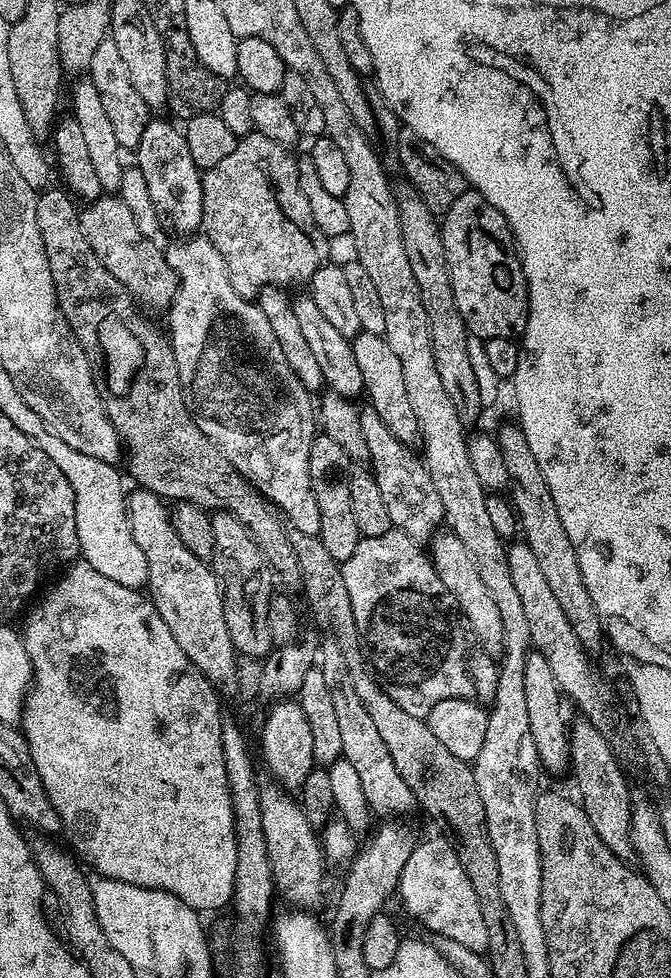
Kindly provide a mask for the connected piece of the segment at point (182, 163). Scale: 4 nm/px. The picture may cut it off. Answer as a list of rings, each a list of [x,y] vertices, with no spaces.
[[[149,119],[134,150],[134,164],[142,170],[142,178],[146,178],[163,227],[180,232],[176,234],[192,234],[202,225],[202,172],[194,166],[194,158],[190,158],[190,146],[186,146],[183,131],[168,120]]]

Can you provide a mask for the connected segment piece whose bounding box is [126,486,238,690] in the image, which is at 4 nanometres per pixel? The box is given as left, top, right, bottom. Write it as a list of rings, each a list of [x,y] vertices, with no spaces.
[[[143,486],[135,489],[137,492],[129,491],[126,496],[128,505],[128,521],[130,530],[134,534],[134,542],[146,554],[148,563],[148,582],[146,585],[146,595],[152,601],[158,614],[162,614],[162,622],[170,626],[170,634],[174,634],[174,642],[182,646],[182,654],[198,666],[198,670],[217,689],[235,689],[236,686],[236,657],[238,655],[236,647],[232,644],[230,630],[226,630],[226,614],[222,606],[222,594],[220,593],[220,583],[216,581],[216,575],[212,573],[211,567],[205,561],[199,560],[178,538],[178,533],[174,531],[170,508],[161,497],[155,496],[153,492]]]

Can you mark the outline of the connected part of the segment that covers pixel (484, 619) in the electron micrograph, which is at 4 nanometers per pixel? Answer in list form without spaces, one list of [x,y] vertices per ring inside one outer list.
[[[440,530],[431,537],[430,559],[438,578],[442,578],[442,586],[450,590],[456,599],[456,606],[464,615],[464,622],[468,625],[473,636],[480,641],[480,647],[489,654],[499,653],[502,649],[502,618],[499,615],[498,605],[482,583],[478,575],[478,566],[474,558],[470,558],[470,550],[458,542],[458,538],[450,530]]]

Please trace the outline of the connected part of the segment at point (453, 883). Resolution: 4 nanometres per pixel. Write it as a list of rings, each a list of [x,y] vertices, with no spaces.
[[[447,835],[421,839],[416,849],[406,858],[406,866],[400,875],[398,897],[404,908],[416,920],[421,920],[432,932],[441,932],[445,940],[453,940],[466,949],[481,954],[487,953],[486,926],[478,907],[478,898],[470,887],[470,878],[458,862],[451,839]]]

